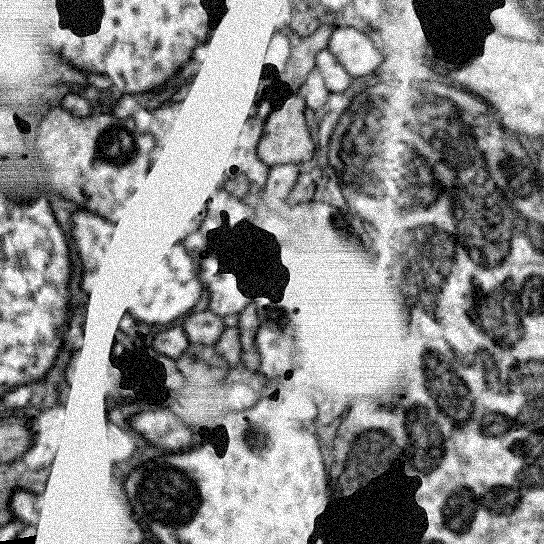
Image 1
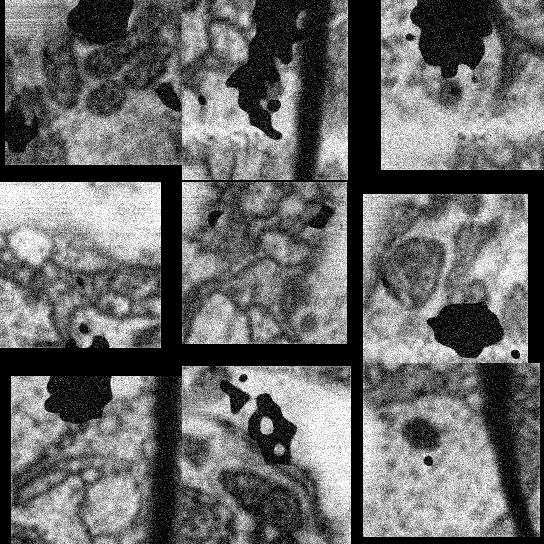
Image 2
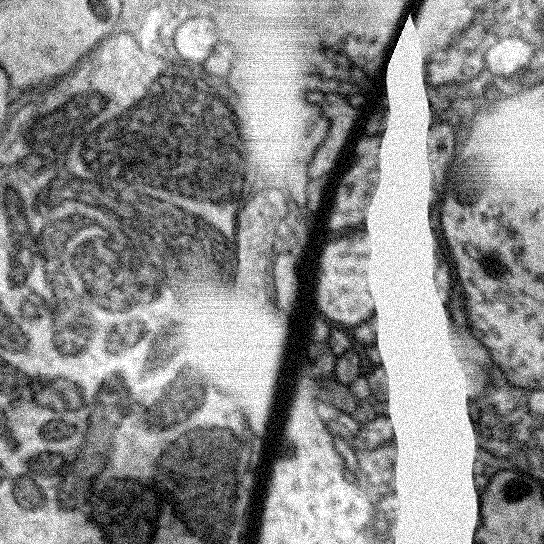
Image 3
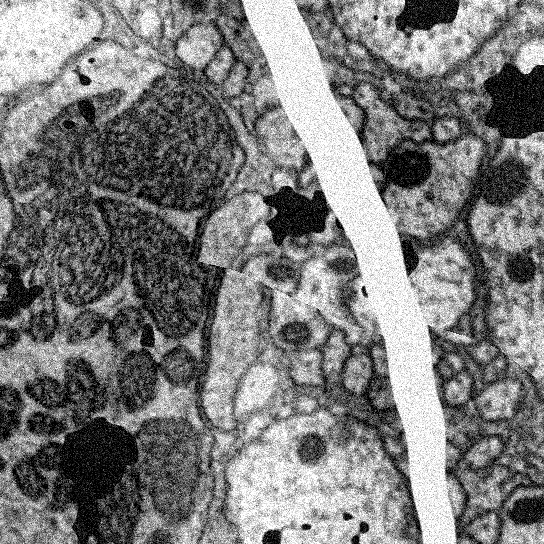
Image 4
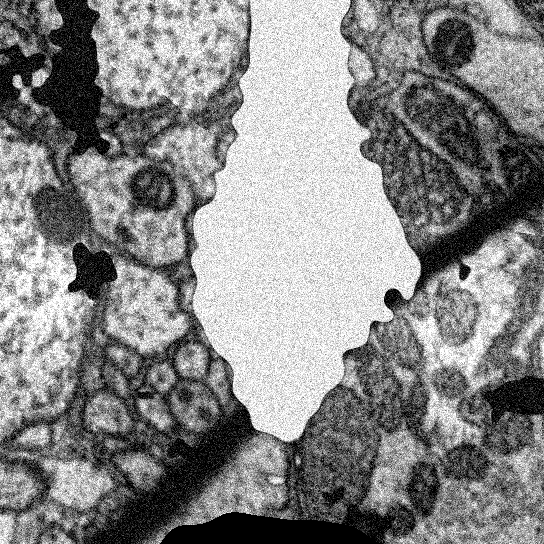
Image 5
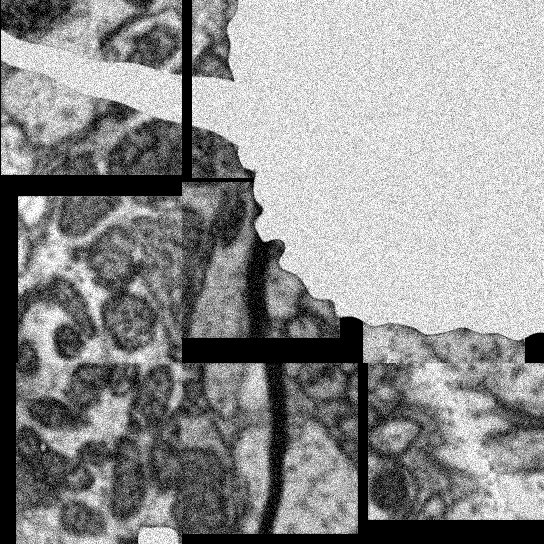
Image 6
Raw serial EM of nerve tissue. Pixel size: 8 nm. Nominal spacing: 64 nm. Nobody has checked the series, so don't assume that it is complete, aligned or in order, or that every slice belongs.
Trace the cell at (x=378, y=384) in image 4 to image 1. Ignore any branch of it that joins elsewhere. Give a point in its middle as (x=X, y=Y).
(x=202, y=365)

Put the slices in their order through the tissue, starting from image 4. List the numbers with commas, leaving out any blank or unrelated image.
4, 3, 2, 6, 5, 1

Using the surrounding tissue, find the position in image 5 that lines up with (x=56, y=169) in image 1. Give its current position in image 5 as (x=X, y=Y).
(x=98, y=211)

